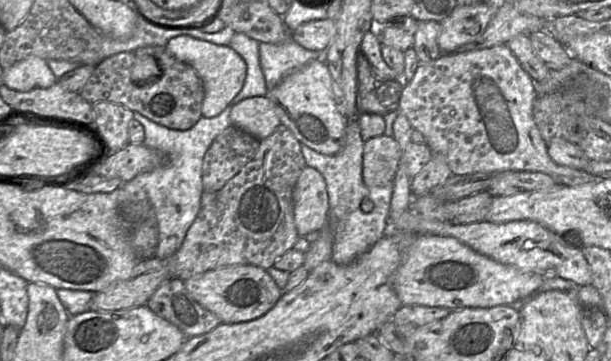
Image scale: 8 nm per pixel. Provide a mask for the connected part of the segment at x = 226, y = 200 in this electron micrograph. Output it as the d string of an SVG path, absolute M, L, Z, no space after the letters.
M281 124L274 133L260 140L253 158L214 194L214 199L208 205L201 206L182 245L173 255L163 259L152 256L140 260L128 279L116 281L99 292L93 292L91 309L113 311L143 306L164 282L170 279L186 281L220 267L254 265L267 269L273 266L278 258L293 248L299 238L294 222L293 190L306 166L301 143L285 125Z

